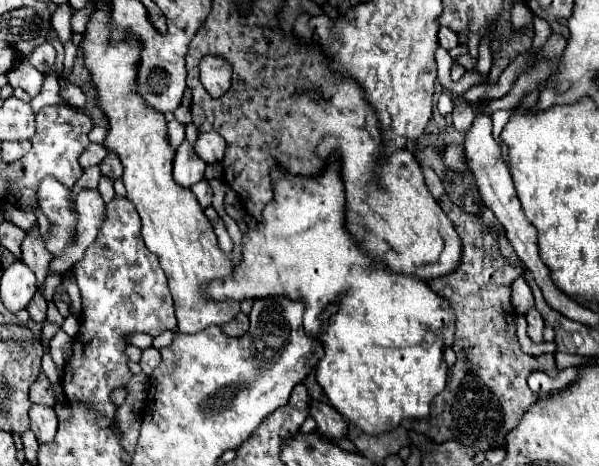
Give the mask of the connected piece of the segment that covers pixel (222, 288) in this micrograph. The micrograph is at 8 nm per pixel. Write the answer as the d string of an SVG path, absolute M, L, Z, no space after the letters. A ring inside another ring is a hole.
M330 163L316 179L300 177L300 175L290 175L282 167L276 167L270 171L272 183L274 183L274 199L264 207L262 211L262 221L256 225L256 229L248 229L242 239L242 261L238 267L234 267L234 273L230 279L224 281L214 281L202 287L202 295L212 301L222 301L222 299L234 299L234 301L244 301L244 299L262 299L270 295L286 295L288 299L302 300L305 304L303 315L303 327L307 334L313 334L314 337L322 341L324 345L324 357L320 359L316 367L316 381L324 389L326 397L330 403L338 409L338 413L348 421L358 425L364 433L386 433L392 431L400 425L402 419L424 419L430 415L430 403L432 399L444 391L446 379L448 379L448 365L444 361L444 351L446 347L452 345L454 341L454 311L448 307L446 299L432 291L428 283L418 283L418 279L410 279L408 275L394 275L394 271L386 271L386 267L378 267L378 263L370 263L366 255L362 255L362 247L350 239L350 233L346 227L342 227L342 203L346 203L346 197L342 195L342 179L338 179L338 167ZM328 305L336 305L338 311L325 323L319 319L319 315Z

